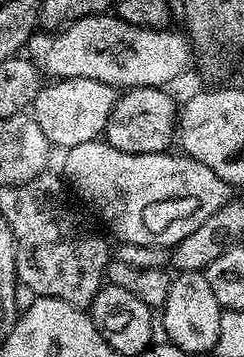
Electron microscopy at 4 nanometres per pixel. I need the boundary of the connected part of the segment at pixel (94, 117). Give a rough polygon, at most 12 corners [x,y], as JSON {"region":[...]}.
{"region":[[90,78],[42,85],[31,117],[54,146],[105,132],[118,87]]}

